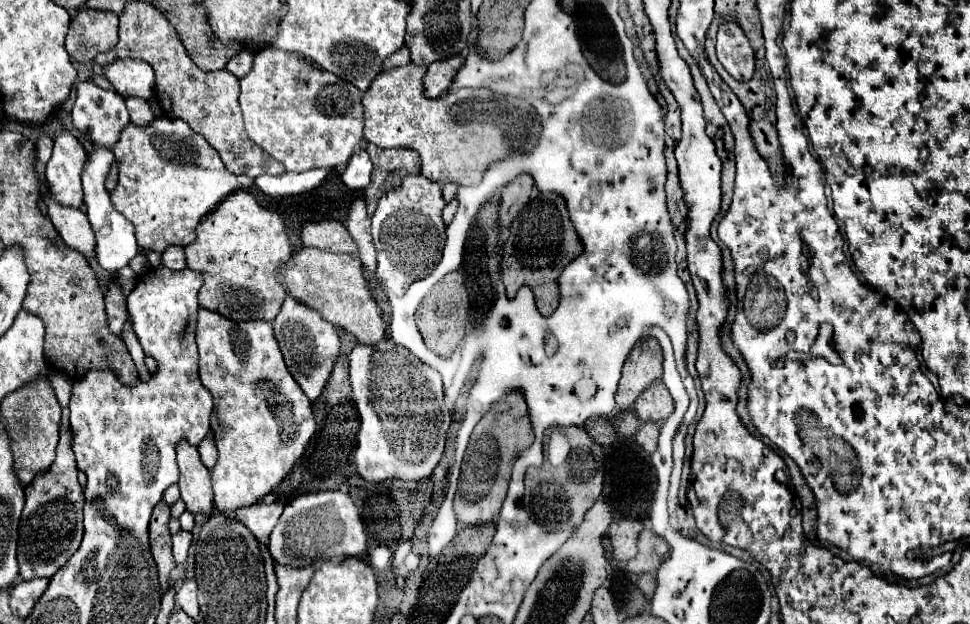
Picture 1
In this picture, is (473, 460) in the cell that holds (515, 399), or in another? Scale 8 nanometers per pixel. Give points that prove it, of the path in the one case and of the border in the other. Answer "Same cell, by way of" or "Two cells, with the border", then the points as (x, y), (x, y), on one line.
Same cell, by way of (494, 429)

